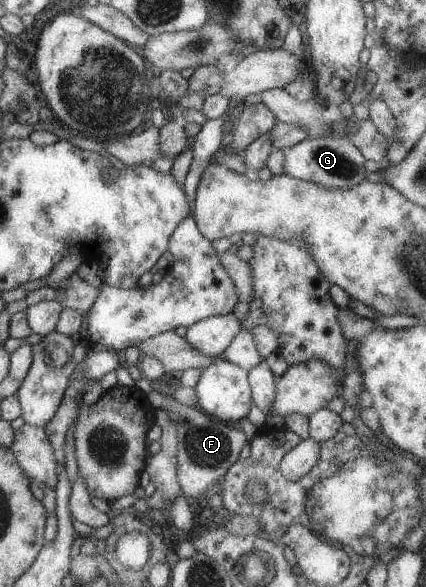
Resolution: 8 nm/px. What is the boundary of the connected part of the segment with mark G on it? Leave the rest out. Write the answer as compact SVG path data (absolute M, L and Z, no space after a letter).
M344 137L306 138L283 150L283 173L328 189L352 189L366 181L365 159L356 146Z

